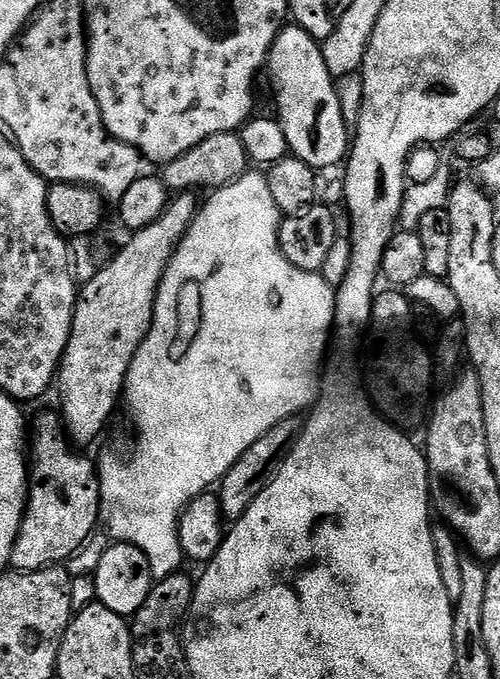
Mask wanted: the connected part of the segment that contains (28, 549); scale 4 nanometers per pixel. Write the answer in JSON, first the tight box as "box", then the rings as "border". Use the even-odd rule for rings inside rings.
{"box":[11,412,100,572],"border":[[[44,412],[30,428],[30,487],[28,507],[12,551],[11,567],[33,572],[63,565],[100,524],[100,477],[95,463],[70,447],[61,413]]]}

